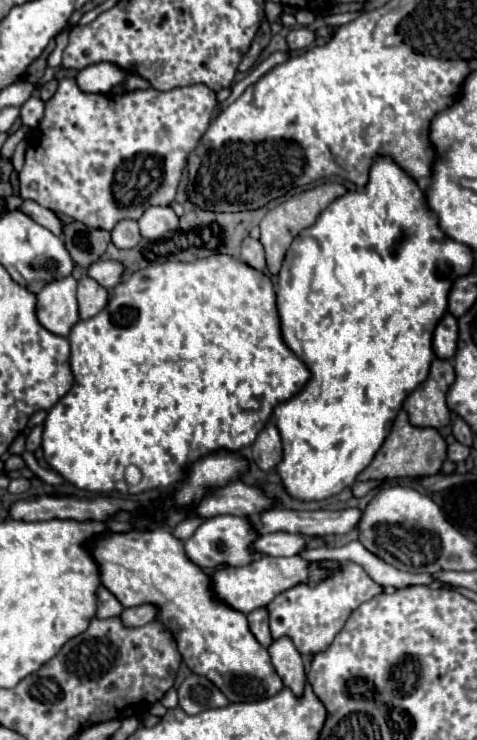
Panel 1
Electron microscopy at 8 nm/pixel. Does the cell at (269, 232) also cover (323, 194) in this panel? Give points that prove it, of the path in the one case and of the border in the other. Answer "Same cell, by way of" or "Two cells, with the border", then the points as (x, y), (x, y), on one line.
Same cell, by way of (293, 209)

